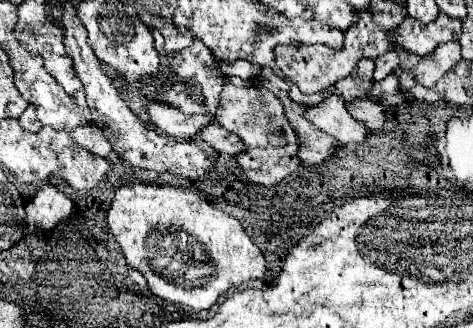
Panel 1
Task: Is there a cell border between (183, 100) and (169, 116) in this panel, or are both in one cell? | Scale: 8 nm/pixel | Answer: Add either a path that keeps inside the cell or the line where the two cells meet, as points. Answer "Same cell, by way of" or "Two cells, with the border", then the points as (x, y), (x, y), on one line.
Two cells, with the border (161, 101), (164, 104), (175, 106), (176, 108), (178, 108), (178, 110), (181, 110), (182, 112), (185, 112), (189, 115), (215, 115)

